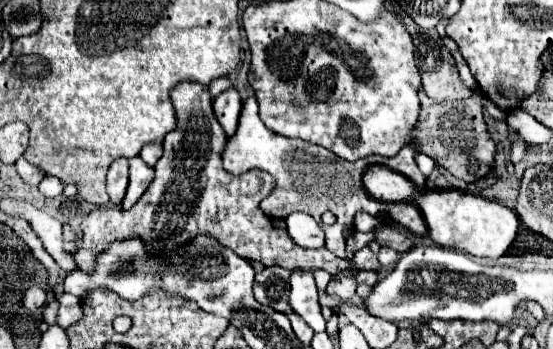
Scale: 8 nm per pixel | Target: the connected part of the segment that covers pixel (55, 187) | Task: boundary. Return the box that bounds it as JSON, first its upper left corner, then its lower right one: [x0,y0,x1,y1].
[38,176,64,198]

